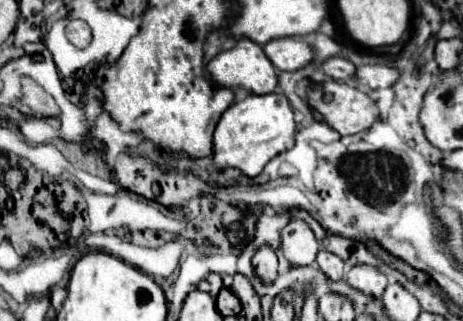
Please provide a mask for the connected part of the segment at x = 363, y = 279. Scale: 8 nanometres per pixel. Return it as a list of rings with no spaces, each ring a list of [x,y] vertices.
[[[359,265],[359,267],[353,267],[349,273],[347,273],[347,283],[361,291],[363,295],[369,295],[373,299],[379,299],[387,287],[387,277],[375,269],[375,267],[369,267],[369,265]]]

